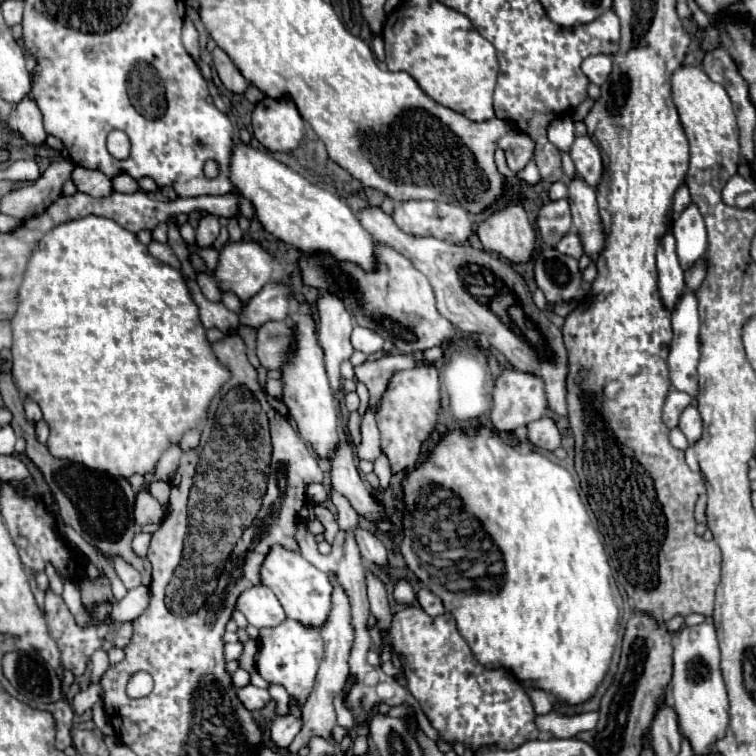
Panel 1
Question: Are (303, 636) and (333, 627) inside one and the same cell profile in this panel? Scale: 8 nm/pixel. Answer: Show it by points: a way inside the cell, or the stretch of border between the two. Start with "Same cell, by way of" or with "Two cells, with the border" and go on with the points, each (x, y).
Two cells, with the border (301, 705), (307, 700), (307, 697), (309, 697), (313, 690), (317, 671), (325, 654), (325, 644), (320, 628)

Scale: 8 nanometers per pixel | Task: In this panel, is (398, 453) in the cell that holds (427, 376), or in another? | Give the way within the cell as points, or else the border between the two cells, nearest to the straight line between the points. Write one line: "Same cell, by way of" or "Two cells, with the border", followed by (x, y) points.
Same cell, by way of (407, 415)

